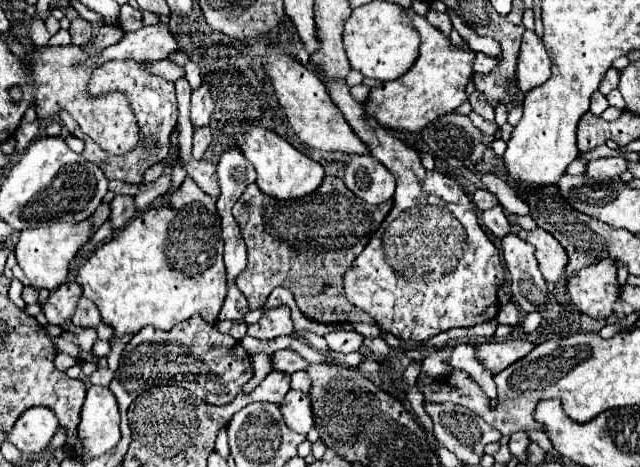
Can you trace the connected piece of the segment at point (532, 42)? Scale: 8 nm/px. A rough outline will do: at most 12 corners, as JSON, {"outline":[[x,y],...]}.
{"outline":[[527,29],[517,61],[521,93],[551,77],[549,55]]}

